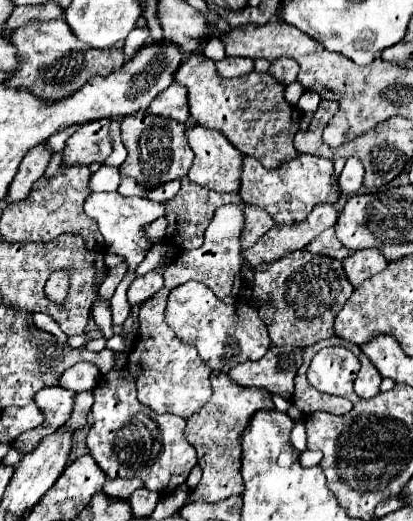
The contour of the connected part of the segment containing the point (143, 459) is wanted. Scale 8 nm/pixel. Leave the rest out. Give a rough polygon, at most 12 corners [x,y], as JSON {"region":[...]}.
{"region":[[127,367],[93,389],[87,447],[109,479],[173,493],[197,455],[185,419],[137,399]]}

